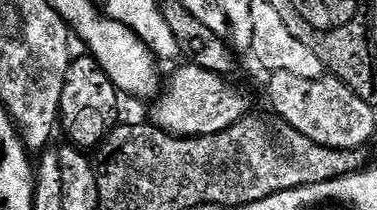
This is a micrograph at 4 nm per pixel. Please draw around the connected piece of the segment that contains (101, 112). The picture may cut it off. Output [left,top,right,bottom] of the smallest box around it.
[60,56,119,150]

